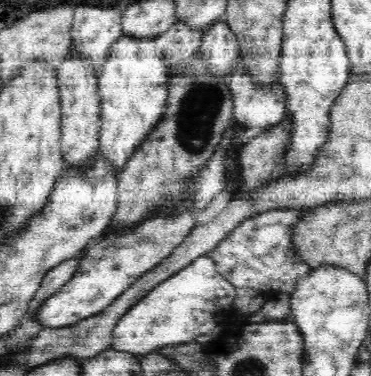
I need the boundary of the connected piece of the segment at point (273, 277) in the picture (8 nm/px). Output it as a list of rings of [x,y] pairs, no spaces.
[[[274,209],[243,221],[210,252],[218,274],[236,288],[262,291],[268,300],[274,300],[281,292],[292,294],[298,278],[310,271],[291,241],[290,232],[298,216],[298,209]]]

